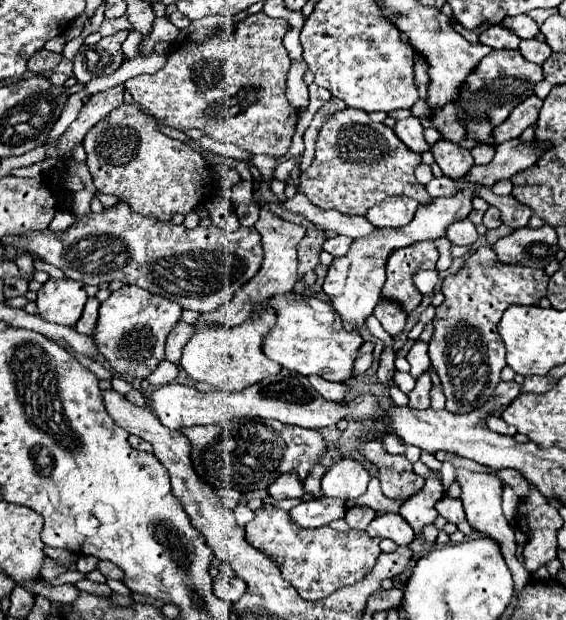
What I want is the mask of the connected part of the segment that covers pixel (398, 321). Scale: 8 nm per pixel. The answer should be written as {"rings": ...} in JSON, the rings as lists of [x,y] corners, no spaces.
{"rings":[[[382,299],[376,309],[374,309],[374,315],[378,317],[378,321],[382,323],[384,331],[388,335],[398,335],[402,333],[404,325],[406,325],[406,313],[396,305],[396,303],[388,303],[386,299]]]}

